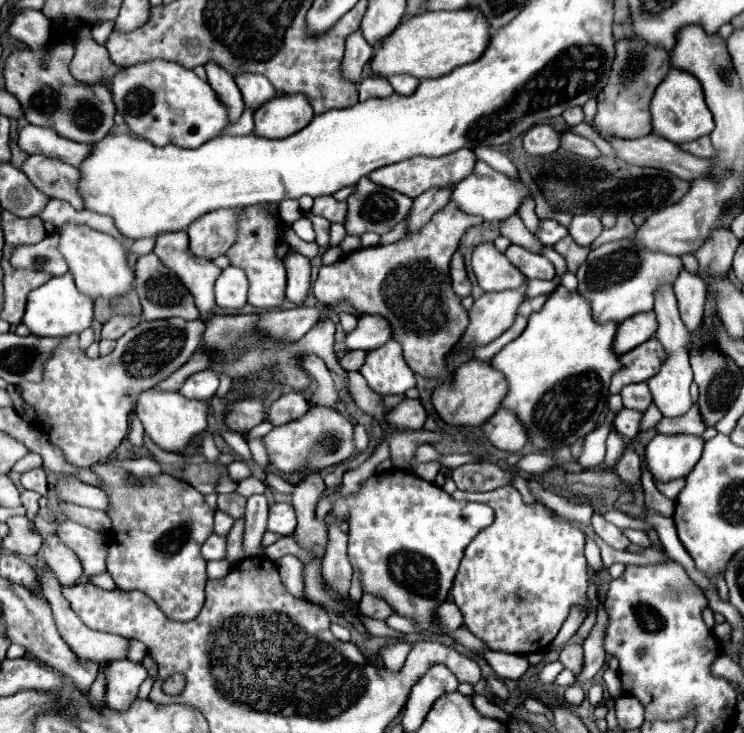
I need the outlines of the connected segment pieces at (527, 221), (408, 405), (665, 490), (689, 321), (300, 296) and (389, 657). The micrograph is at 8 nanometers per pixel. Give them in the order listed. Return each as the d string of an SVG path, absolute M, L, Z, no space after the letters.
M526 200L526 202L522 204L522 208L518 209L517 214L519 214L528 230L536 234L540 220L538 220L538 216L536 216L536 212L534 212L534 206L536 206L534 200Z
M406 398L398 408L388 412L388 422L394 428L422 428L426 422L426 410L420 400Z
M676 478L676 480L670 480L670 482L654 482L656 484L656 488L666 496L666 498L670 498L670 500L676 500L678 498L678 494L680 494L680 490L684 488L684 478Z
M684 270L676 280L674 294L678 300L682 322L690 332L694 332L704 320L704 280L700 280L698 274L690 274Z
M290 252L284 258L284 268L288 274L286 298L294 304L302 306L308 290L310 290L310 260L300 252Z
M401 641L393 646L382 649L379 655L383 665L388 670L396 672L403 666L411 648L411 645L407 647L407 642Z

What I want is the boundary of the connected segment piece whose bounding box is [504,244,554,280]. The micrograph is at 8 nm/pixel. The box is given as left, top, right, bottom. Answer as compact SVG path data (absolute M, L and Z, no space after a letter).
M510 244L504 252L504 256L528 278L540 278L540 280L552 280L554 278L554 264L546 260L540 254L534 254L522 246Z

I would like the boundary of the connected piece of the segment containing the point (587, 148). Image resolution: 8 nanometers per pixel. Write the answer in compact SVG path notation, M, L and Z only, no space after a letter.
M572 130L560 132L560 148L566 152L572 152L572 154L578 154L578 156L588 156L588 158L600 156L600 152L592 140L578 136Z

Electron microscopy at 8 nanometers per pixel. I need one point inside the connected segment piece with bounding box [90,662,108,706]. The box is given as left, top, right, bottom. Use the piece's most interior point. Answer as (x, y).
(97, 691)

